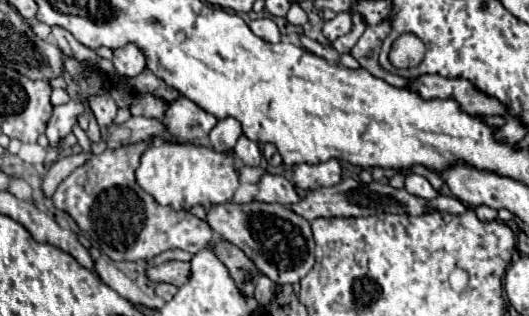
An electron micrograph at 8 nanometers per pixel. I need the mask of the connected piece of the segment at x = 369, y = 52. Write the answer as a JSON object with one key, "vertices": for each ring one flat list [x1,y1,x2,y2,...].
{"vertices":[[383,21,383,23,373,25,373,27,367,25,365,33,361,35,361,39,359,39,359,41,355,43,355,47,351,49,351,55,359,61,361,67,365,67,367,71,371,71,375,77,381,77,381,79,385,79,387,83,397,85,397,87,407,87,407,85,409,85,407,79,399,79,399,77,383,71,383,69,379,67,379,63,377,63,377,57,379,57,379,51,381,51,381,43,383,43,383,39,387,37,389,29,391,29,389,21]]}

